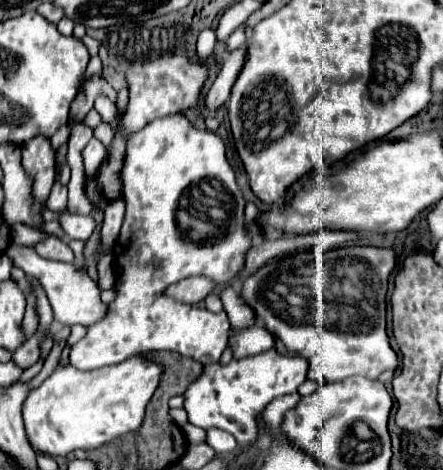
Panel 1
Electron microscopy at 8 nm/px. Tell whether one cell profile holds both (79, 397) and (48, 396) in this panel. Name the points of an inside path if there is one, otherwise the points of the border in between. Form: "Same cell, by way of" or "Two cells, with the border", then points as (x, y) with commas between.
Same cell, by way of (64, 400)

